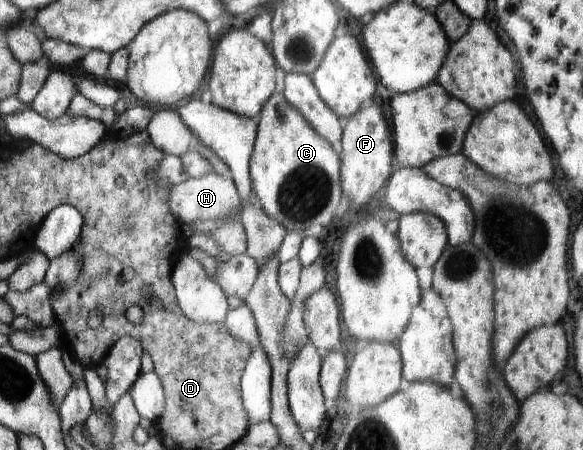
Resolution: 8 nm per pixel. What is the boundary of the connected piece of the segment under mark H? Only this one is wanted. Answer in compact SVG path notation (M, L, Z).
M214 172L199 178L189 177L179 184L170 184L168 206L176 220L182 222L204 222L204 220L220 220L222 214L234 212L240 206L241 197L238 194L232 178L226 180Z

